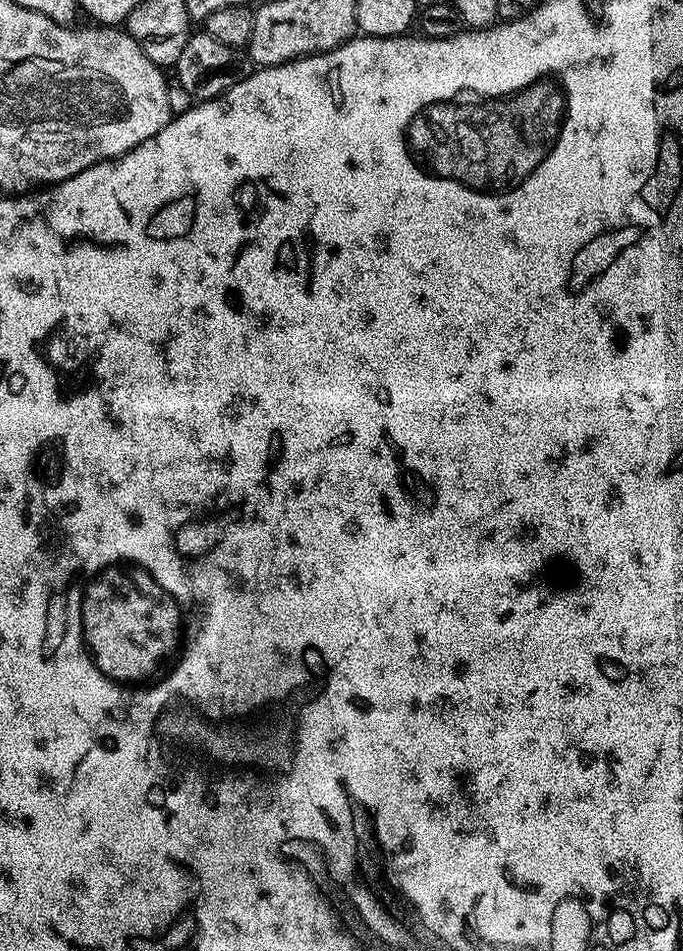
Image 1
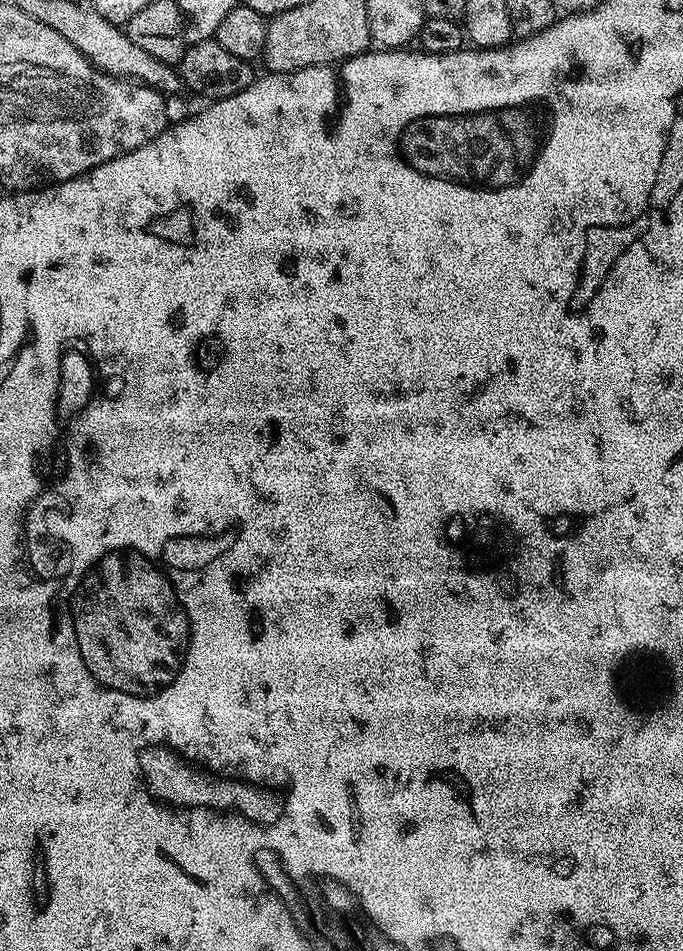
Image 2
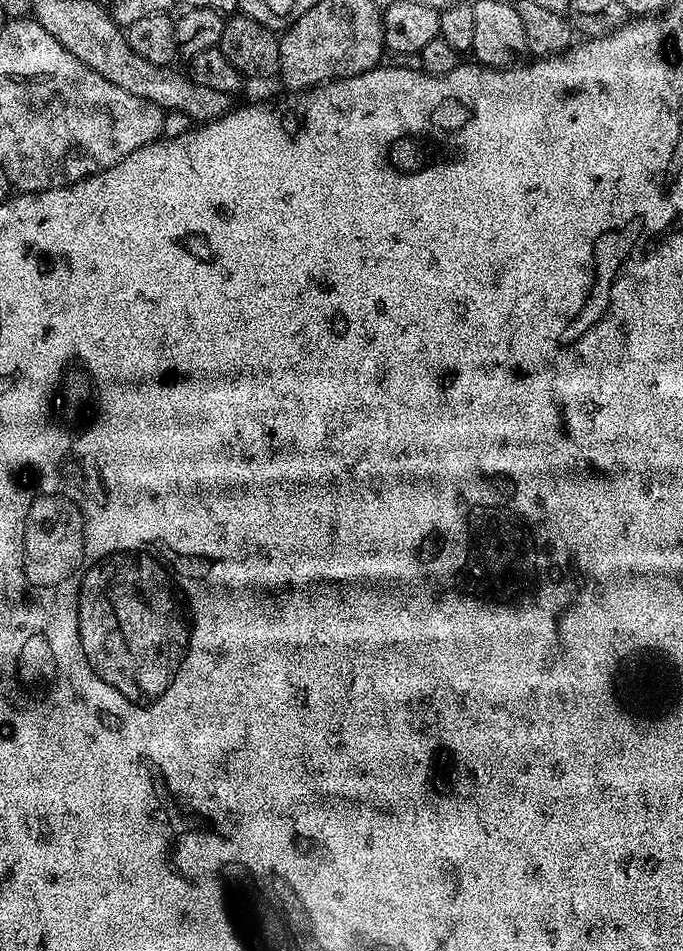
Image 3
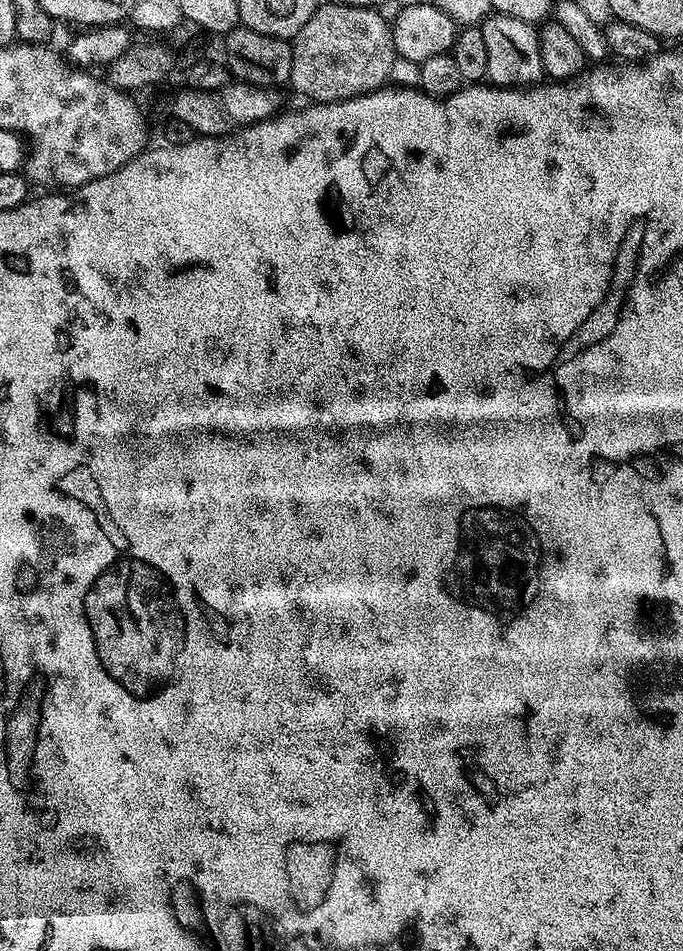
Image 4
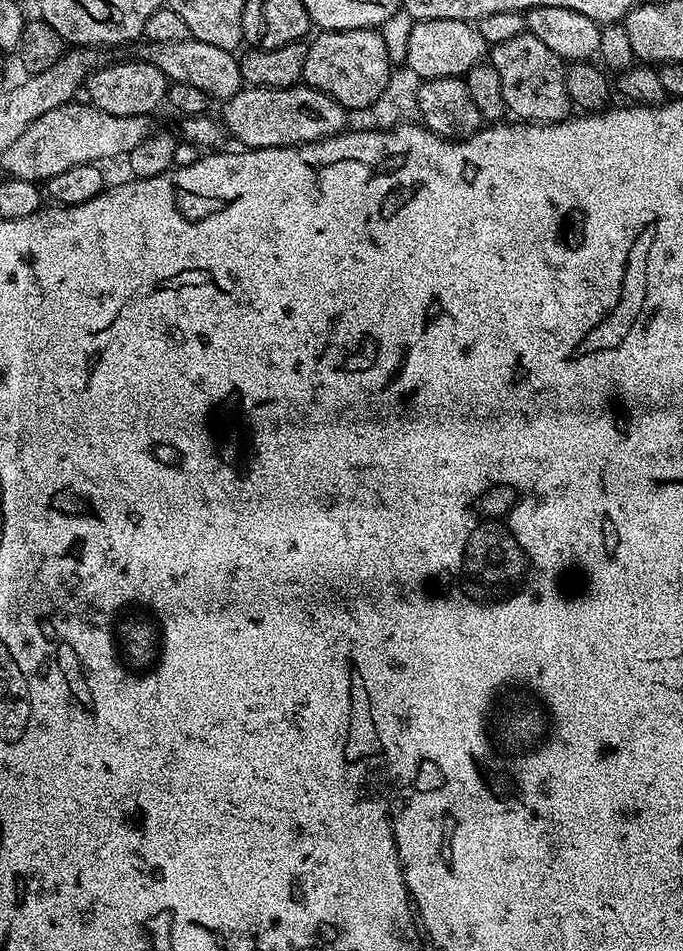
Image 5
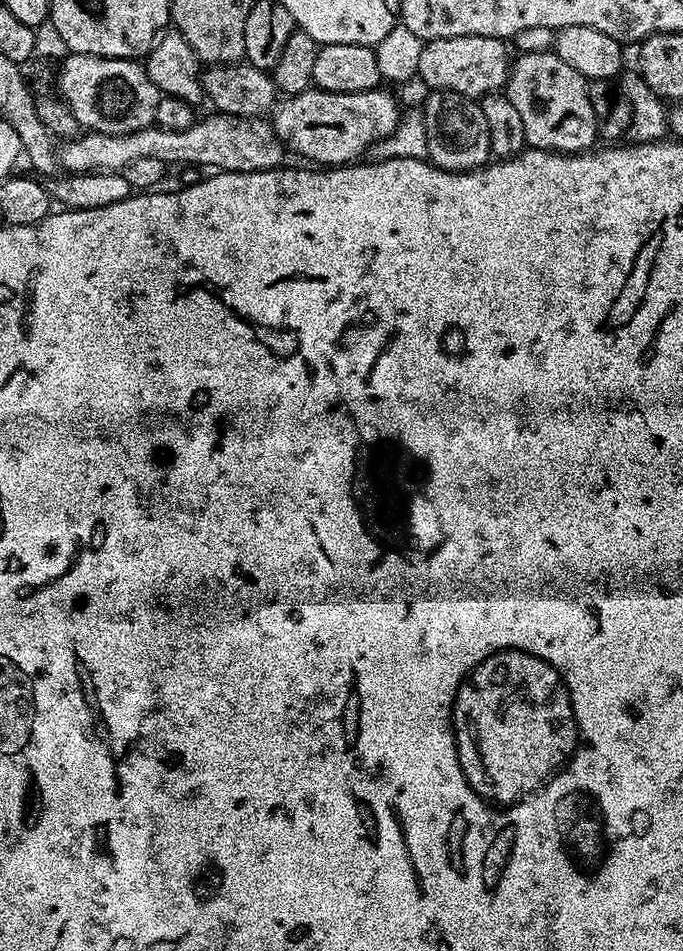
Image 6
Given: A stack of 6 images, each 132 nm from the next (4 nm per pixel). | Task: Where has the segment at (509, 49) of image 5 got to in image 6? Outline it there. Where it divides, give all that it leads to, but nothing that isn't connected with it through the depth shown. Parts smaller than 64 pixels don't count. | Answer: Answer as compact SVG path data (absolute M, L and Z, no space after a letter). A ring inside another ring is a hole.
M555 51L519 53L508 69L506 95L522 118L527 147L565 154L589 151L598 140L598 133L588 86L589 81L562 62Z

